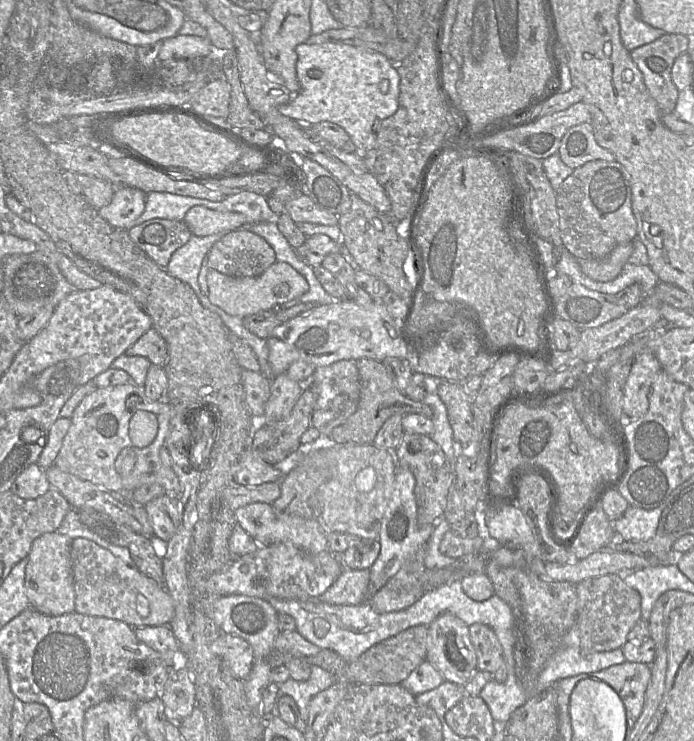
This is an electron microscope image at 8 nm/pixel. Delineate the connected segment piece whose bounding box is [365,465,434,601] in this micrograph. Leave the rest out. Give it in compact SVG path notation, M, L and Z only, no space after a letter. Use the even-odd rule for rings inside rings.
M396 468L394 488L388 505L381 519L378 535L380 542L379 555L369 568L370 578L365 601L370 599L382 588L388 580L401 568L405 560L423 543L427 542L433 532L434 525L420 526L417 522L417 503L414 495L415 477L407 468Z

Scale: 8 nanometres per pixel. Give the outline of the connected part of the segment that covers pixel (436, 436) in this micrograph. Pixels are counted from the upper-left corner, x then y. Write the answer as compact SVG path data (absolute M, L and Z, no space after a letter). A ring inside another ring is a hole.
M426 375L424 378L425 397L422 402L429 405L433 409L431 420L433 421L434 429L430 438L436 442L443 450L447 458L454 461L455 449L453 447L453 430L448 419L447 408L437 391L442 379Z

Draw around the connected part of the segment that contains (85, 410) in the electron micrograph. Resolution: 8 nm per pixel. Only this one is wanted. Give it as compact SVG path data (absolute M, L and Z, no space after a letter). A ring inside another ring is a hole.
M132 382L122 385L96 388L86 395L71 416L71 425L63 439L59 454L54 465L64 472L90 481L111 492L117 500L131 499L133 492L144 484L159 484L165 493L178 496L182 485L171 466L164 465L160 452L166 448L169 435L169 419L171 405L163 400L149 399L140 387ZM137 410L153 413L158 422L154 441L144 448L134 446L129 437L129 422ZM124 448L130 448L136 456L136 463L127 477L121 477L115 469L115 460Z

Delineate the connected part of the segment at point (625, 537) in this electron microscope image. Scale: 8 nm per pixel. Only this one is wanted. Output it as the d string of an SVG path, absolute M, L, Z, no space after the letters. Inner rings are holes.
M665 502L654 509L629 506L620 518L612 521L617 539L622 541L650 540L655 536L659 519L665 507Z

